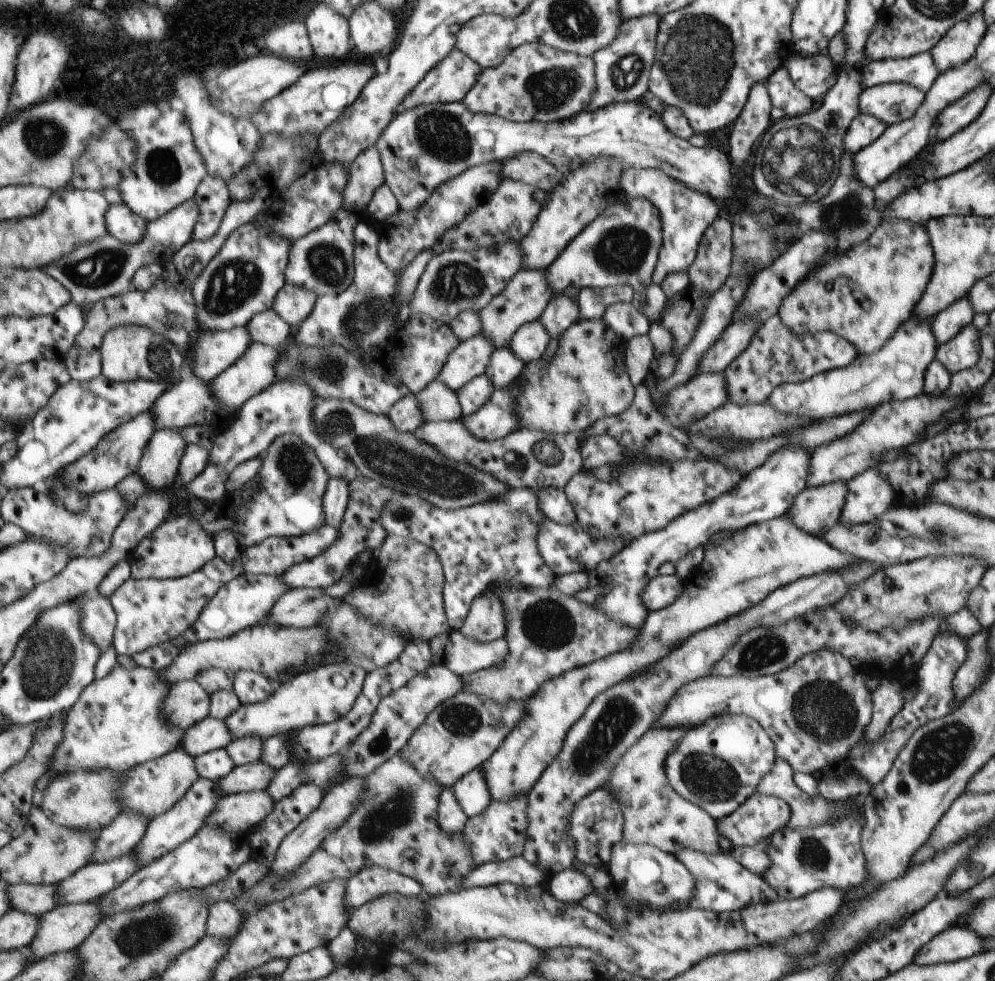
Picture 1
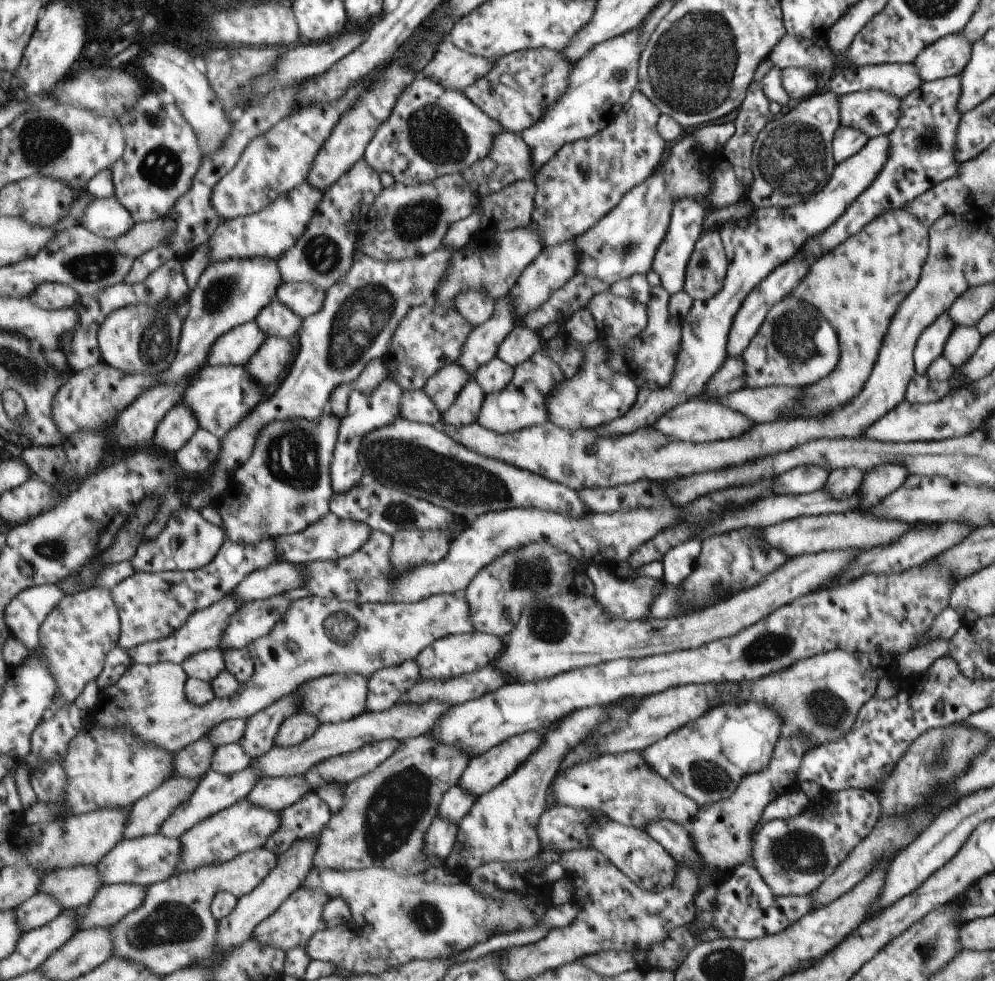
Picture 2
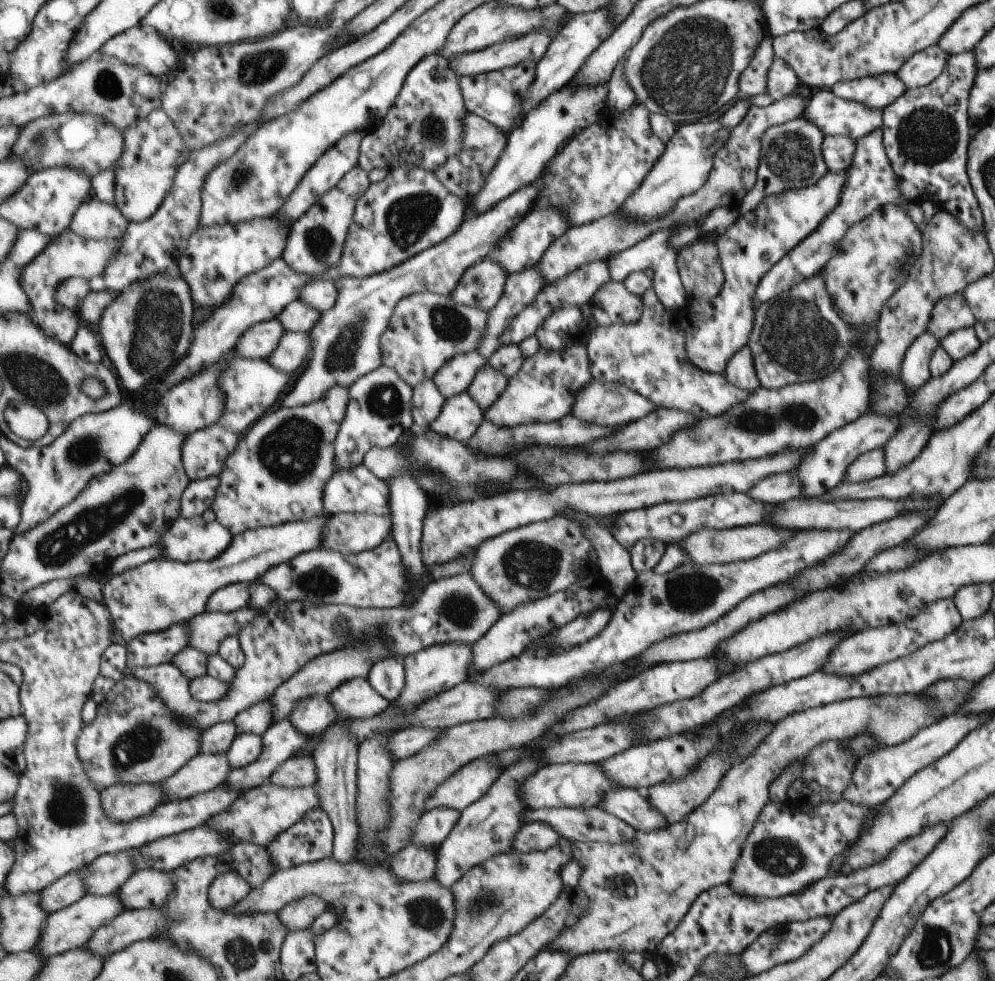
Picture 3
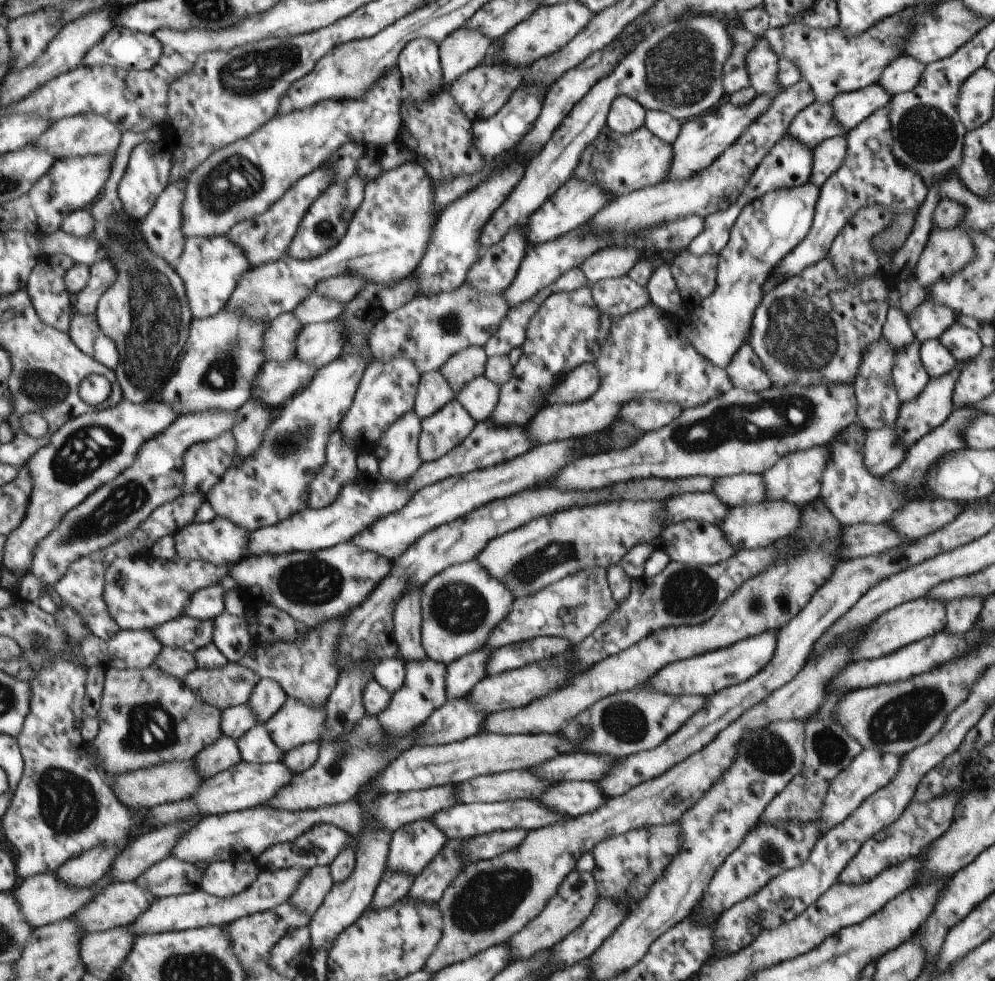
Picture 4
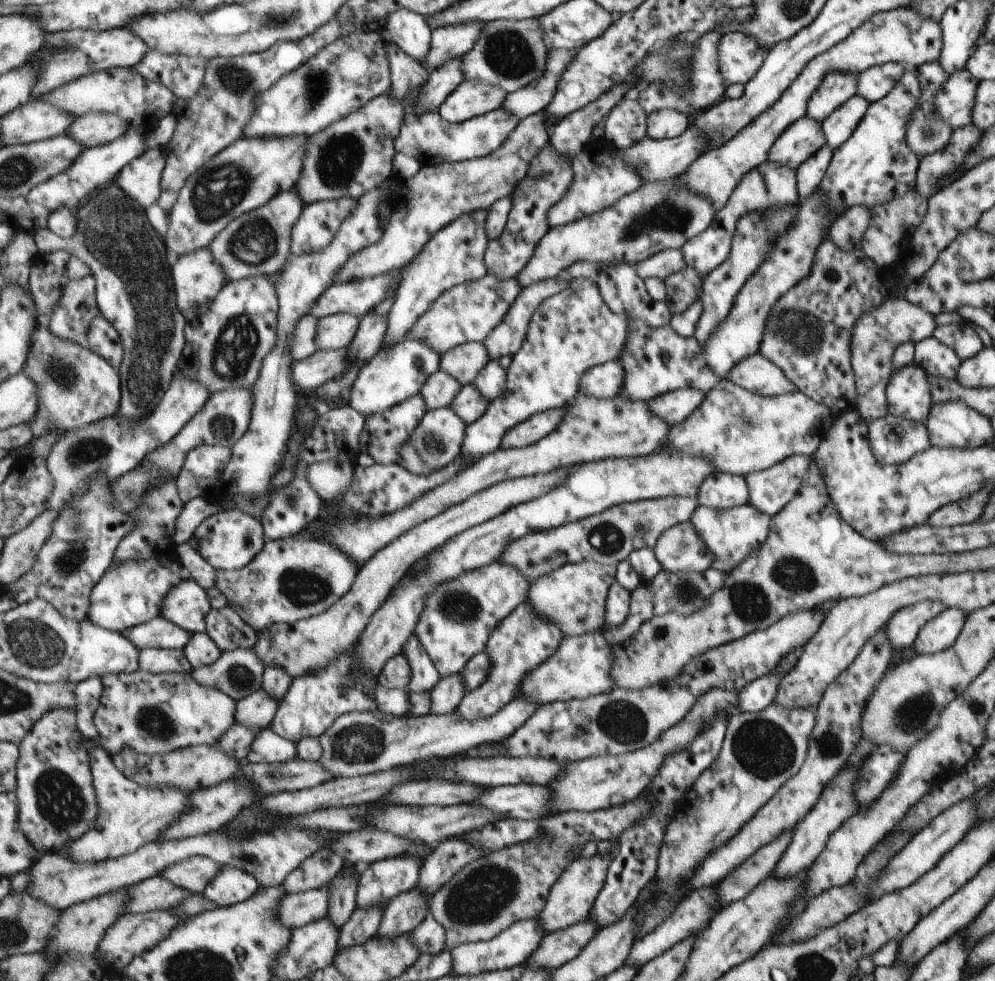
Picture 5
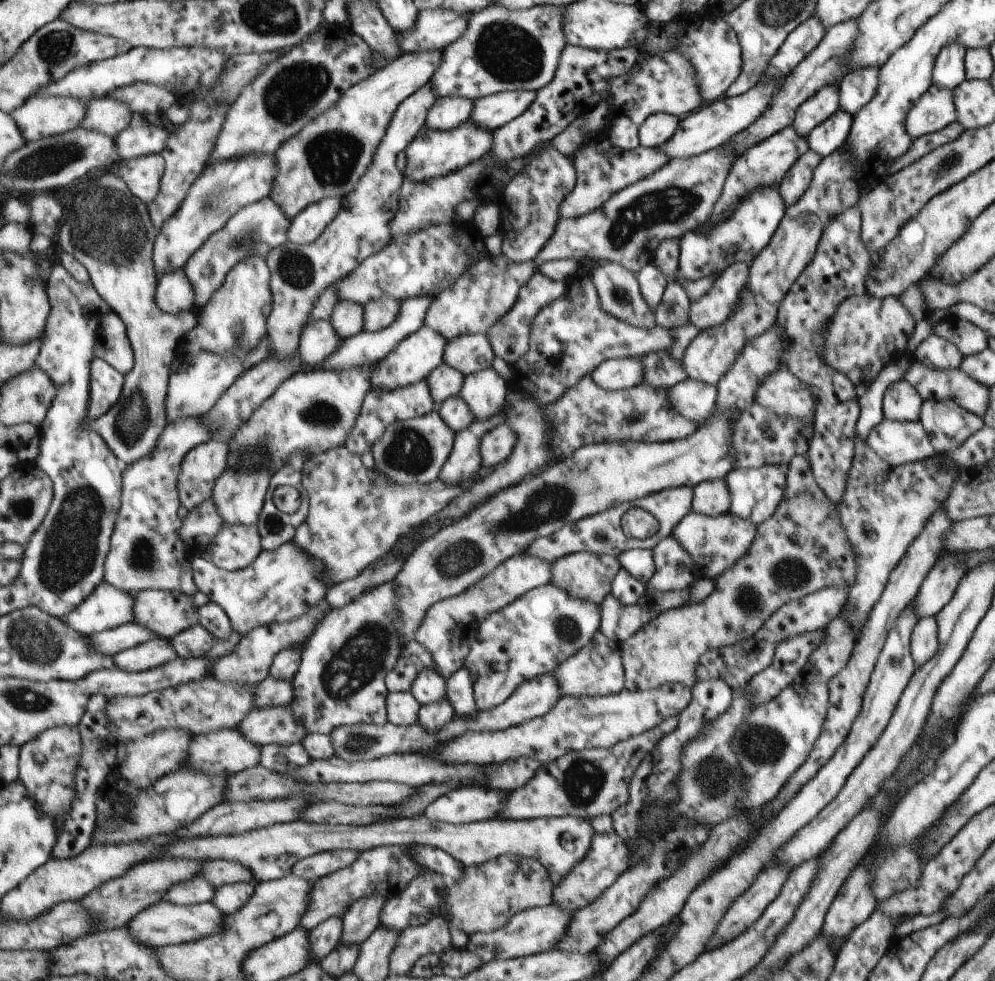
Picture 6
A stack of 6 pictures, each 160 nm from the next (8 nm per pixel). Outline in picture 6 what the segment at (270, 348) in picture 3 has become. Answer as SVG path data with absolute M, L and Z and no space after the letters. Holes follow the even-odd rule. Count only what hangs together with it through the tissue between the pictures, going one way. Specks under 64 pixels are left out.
M317 320L308 324L300 341L302 362L312 367L322 366L329 360L337 348L343 344L343 338L333 328L331 320Z

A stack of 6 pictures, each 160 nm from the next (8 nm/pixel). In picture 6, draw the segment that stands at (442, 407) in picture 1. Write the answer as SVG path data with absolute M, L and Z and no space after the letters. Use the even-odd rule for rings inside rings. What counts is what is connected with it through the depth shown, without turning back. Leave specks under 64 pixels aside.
M485 333L465 334L445 344L442 363L459 370L463 377L491 367L495 356Z

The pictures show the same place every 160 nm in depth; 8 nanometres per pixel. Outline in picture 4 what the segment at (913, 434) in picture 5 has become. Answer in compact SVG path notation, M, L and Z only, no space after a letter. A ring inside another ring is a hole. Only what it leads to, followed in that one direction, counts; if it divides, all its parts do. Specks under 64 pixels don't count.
M893 426L867 429L863 442L863 464L873 476L883 477L899 466L907 449L893 434Z

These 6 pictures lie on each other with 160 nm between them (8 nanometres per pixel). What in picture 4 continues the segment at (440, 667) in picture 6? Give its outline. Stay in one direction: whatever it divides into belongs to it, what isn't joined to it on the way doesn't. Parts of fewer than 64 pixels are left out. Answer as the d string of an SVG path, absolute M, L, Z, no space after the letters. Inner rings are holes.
M476 560L445 568L422 588L422 636L427 655L448 666L453 660L483 648L489 634L505 620L511 610L513 596L496 577L489 576Z

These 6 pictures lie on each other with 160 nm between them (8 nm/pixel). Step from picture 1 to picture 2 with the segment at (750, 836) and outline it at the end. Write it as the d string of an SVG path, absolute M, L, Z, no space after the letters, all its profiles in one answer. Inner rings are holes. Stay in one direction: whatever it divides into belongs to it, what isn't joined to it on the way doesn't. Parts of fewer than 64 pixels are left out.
M799 788L774 798L763 807L758 823L752 828L751 838L762 824L775 819L788 819L797 816L801 811L805 810L806 802L807 798Z

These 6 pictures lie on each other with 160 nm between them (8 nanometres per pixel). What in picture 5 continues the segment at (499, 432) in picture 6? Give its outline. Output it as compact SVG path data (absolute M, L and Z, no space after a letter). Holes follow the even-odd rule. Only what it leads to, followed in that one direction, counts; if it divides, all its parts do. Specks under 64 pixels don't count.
M553 408L532 415L505 432L501 438L500 448L507 450L513 446L517 448L529 446L539 438L547 436L551 430L555 430L561 424L561 418L563 418L563 408Z

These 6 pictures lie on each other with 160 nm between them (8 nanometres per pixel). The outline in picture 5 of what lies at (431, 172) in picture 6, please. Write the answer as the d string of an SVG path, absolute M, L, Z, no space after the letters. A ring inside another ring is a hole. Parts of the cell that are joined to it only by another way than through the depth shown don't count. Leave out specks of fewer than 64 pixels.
M497 108L483 115L459 122L448 123L441 119L439 111L423 116L408 113L405 124L397 138L396 148L407 156L419 160L422 167L435 167L443 163L459 163L475 158L483 158L501 147L505 138L517 126L517 118L503 108Z

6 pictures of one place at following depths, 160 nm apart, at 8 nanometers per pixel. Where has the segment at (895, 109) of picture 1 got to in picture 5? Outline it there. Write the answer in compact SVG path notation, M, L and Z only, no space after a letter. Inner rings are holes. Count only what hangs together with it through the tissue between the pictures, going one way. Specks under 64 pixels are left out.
M804 115L777 136L765 161L795 170L824 145L820 123Z

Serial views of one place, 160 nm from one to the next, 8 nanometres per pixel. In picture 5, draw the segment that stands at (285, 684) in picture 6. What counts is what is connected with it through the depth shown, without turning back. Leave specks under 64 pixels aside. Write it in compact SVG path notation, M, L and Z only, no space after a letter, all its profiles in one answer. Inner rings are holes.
M264 689L253 692L237 704L237 720L247 728L269 728L281 708L281 700L271 698Z

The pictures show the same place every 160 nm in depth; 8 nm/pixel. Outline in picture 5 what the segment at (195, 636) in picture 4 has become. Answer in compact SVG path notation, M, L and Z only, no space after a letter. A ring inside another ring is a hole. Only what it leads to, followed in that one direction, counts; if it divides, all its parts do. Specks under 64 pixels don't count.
M160 616L125 630L123 636L127 636L140 649L162 647L184 650L191 640L192 633Z

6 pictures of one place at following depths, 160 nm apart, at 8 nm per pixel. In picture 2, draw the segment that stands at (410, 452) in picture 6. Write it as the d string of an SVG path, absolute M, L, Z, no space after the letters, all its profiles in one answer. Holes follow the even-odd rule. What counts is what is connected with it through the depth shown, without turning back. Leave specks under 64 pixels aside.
M469 377L469 382L460 390L452 406L444 412L441 422L454 427L463 426L476 420L484 392L481 387Z

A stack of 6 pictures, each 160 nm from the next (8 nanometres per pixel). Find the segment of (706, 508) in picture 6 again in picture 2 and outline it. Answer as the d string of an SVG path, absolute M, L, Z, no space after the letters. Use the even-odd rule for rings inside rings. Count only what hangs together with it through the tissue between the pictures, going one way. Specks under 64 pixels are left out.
M799 466L785 474L779 474L773 486L777 494L807 494L821 490L827 477L827 472L819 466Z

